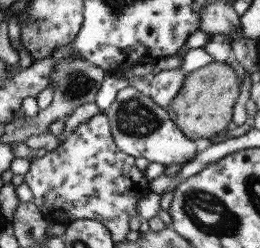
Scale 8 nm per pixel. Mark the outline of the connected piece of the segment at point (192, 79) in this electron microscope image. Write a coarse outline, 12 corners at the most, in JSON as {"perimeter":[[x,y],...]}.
{"perimeter":[[228,63],[186,73],[166,111],[188,139],[230,128],[240,91]]}

